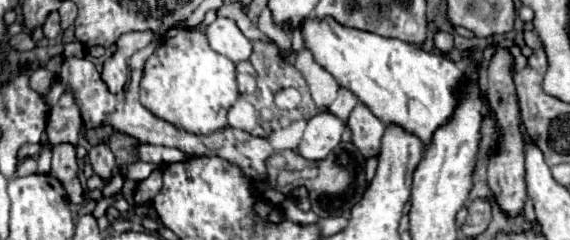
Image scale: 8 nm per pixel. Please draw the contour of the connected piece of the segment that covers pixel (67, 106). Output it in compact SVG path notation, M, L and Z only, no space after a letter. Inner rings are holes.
M63 94L59 102L51 108L47 120L47 138L51 144L73 144L77 146L81 130L81 114L71 94Z

